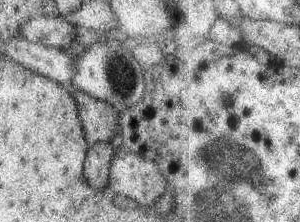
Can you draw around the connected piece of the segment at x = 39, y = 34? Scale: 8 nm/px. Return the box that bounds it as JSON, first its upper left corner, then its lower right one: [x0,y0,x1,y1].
[19,17,75,49]

